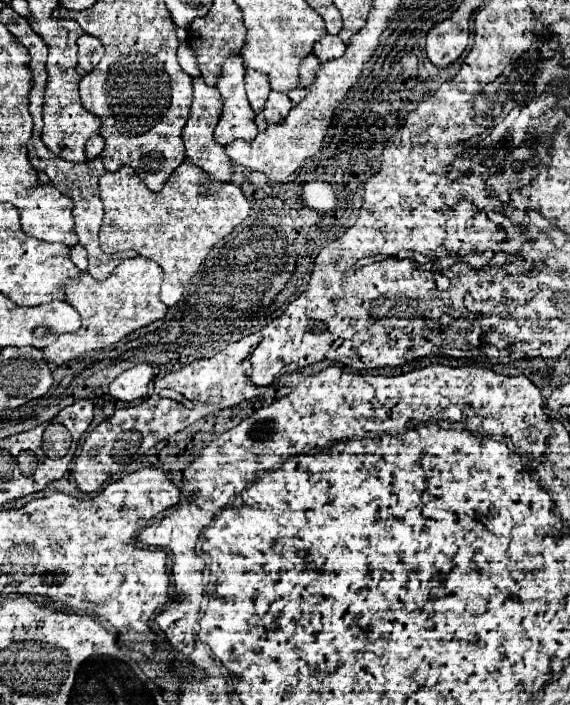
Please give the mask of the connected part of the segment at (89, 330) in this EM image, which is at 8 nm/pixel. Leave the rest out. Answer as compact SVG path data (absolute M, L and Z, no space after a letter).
M142 256L134 260L124 260L104 282L96 282L88 272L80 274L80 282L68 284L68 304L72 304L82 318L78 332L62 334L54 344L44 348L50 364L66 364L70 360L82 358L86 352L102 350L118 344L128 334L160 320L166 316L166 304L158 298L162 284L162 268Z

